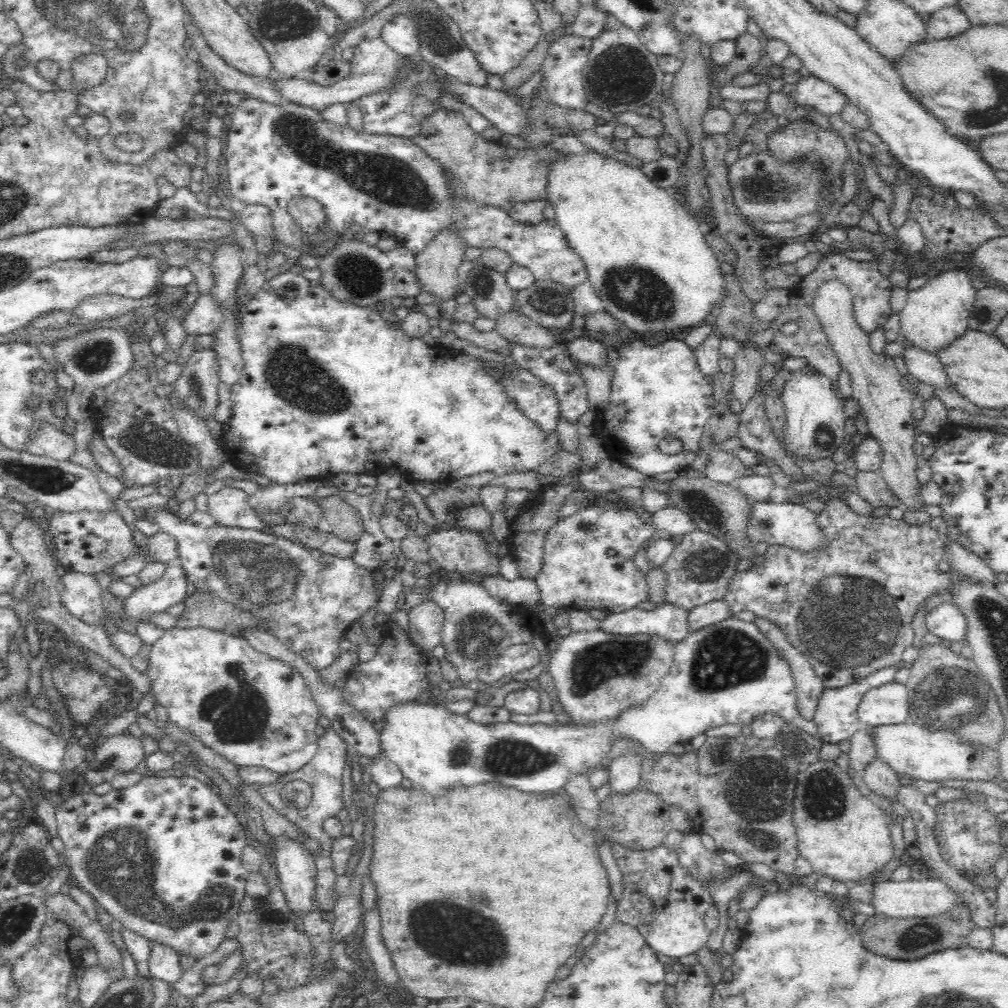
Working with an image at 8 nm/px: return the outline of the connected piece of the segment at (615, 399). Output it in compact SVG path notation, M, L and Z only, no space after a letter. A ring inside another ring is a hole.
M640 334L639 338L624 340L624 344L615 353L614 363L609 401L604 408L596 410L596 423L593 427L596 435L603 440L609 458L638 470L646 477L685 472L699 453L700 434L708 422L715 401L712 387L699 369L693 349L684 343L683 338L676 340L670 335L662 342L654 342ZM669 437L679 439L684 450L674 456L660 452L658 444Z

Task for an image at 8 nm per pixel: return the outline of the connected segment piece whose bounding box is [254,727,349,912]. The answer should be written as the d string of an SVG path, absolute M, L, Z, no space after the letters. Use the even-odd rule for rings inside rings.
M329 727L325 729L323 736L317 738L317 749L315 755L310 759L308 764L302 766L294 772L287 772L281 774L276 780L266 784L254 784L263 799L271 804L282 816L285 816L290 822L298 826L301 833L308 836L308 838L316 841L319 844L319 849L313 855L314 863L316 863L317 871L315 874L315 899L317 899L320 908L324 912L331 912L333 908L328 899L328 891L337 877L337 874L331 868L332 858L330 858L330 848L332 848L331 836L328 836L322 828L322 821L328 817L336 817L338 812L344 806L344 786L342 786L342 773L344 764L346 762L346 753L348 744L345 740L334 730ZM293 780L303 780L307 782L312 789L312 798L310 804L306 808L298 809L296 806L288 807L280 796L280 791L285 784Z

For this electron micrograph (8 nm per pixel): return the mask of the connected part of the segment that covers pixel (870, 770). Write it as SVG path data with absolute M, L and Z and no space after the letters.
M878 756L863 766L862 778L872 792L886 800L897 796L902 785L901 775Z

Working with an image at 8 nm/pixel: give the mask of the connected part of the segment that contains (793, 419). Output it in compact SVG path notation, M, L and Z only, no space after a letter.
M805 365L793 370L780 393L786 411L792 455L790 458L802 459L831 459L842 446L844 436L848 433L843 413L841 396L836 395L832 381L821 369Z

